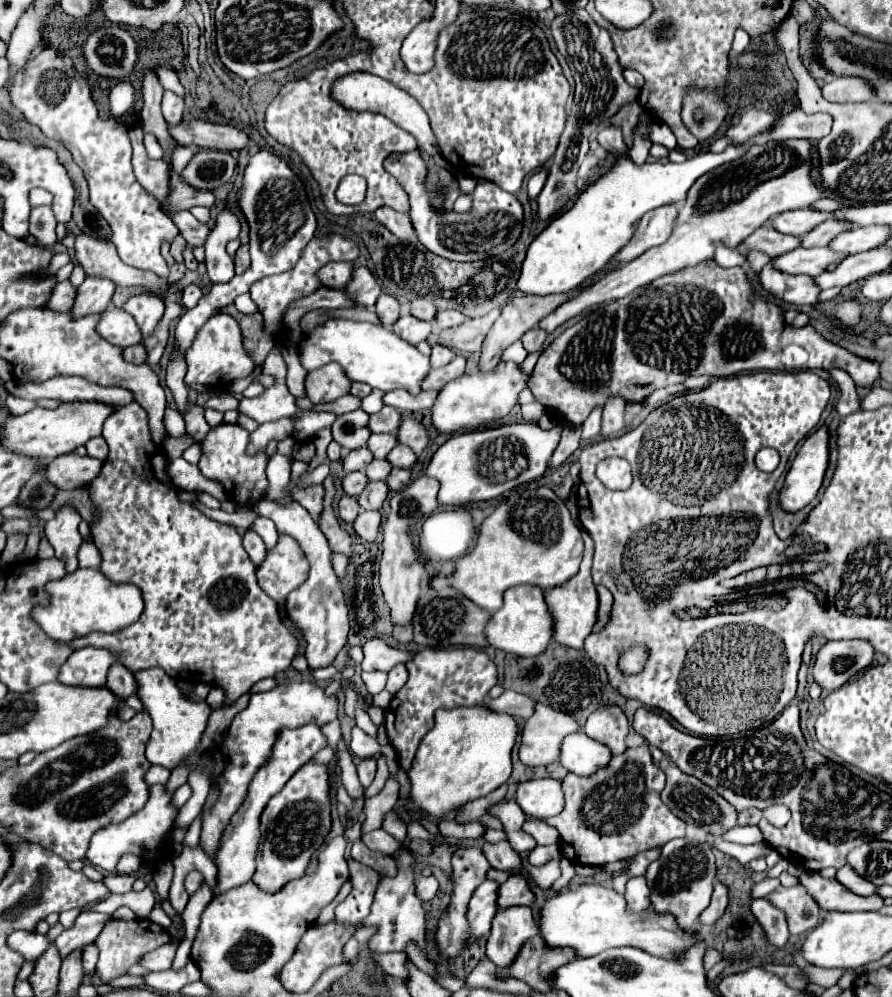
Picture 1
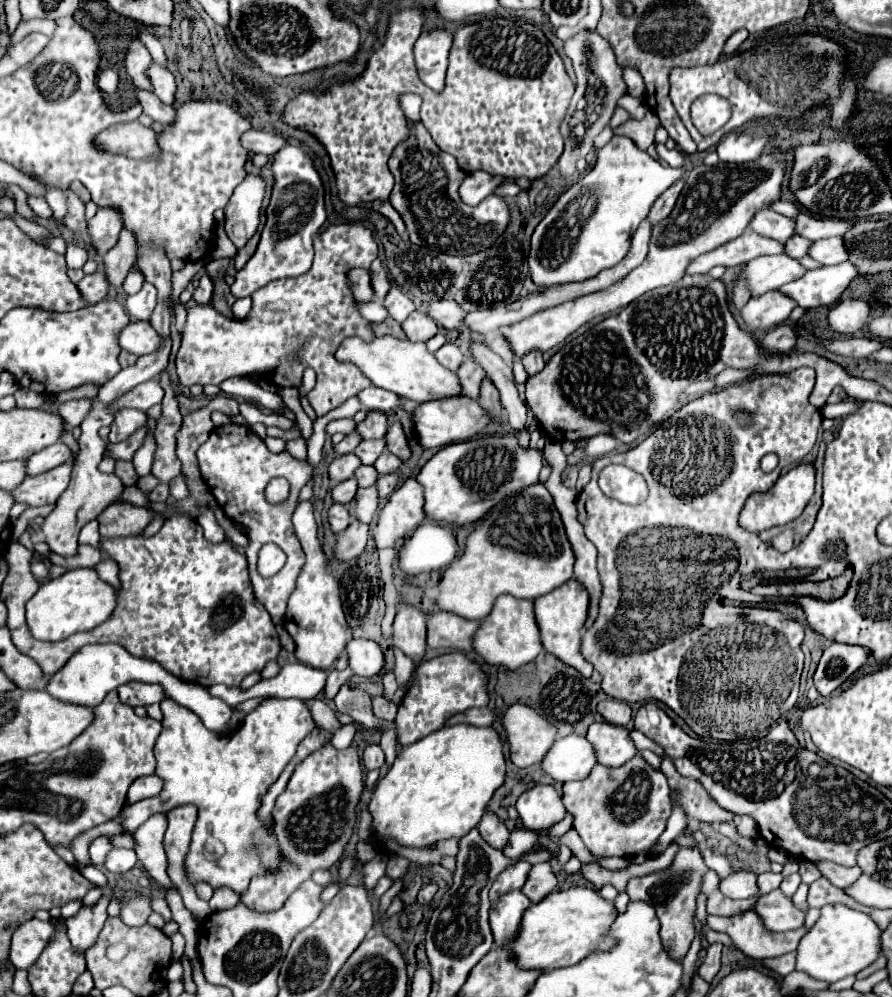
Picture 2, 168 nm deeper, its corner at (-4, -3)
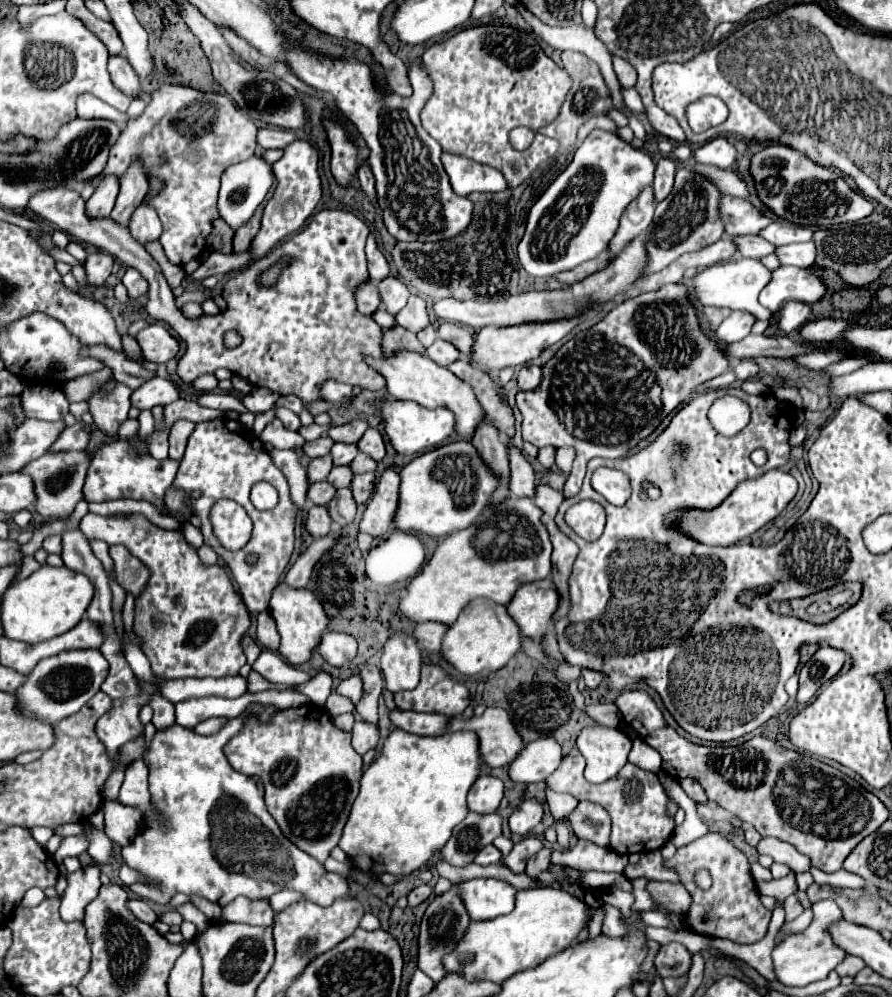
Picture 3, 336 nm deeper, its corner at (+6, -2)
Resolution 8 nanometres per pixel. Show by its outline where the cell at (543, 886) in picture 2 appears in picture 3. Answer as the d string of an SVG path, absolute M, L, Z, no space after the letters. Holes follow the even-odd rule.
M550 847L540 849L540 851L528 861L528 865L526 865L526 875L528 875L528 877L536 877L536 875L540 875L542 871L546 871L548 865L550 865L550 853L552 853Z

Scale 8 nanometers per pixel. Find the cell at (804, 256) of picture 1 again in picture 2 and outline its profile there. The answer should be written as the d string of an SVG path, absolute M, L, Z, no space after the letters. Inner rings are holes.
M776 254L776 256L760 256L756 260L750 260L744 264L736 276L736 282L740 278L746 280L746 288L750 290L750 296L762 296L770 290L778 290L782 284L798 280L806 270L790 256Z

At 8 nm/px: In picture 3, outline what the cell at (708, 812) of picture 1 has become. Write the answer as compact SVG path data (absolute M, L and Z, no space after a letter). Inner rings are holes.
M680 779L680 785L694 803L706 803L708 801L704 789L700 787L700 783L696 779Z

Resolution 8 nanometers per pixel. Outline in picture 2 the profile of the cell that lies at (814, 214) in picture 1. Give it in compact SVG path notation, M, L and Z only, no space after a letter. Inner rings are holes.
M762 208L760 212L756 212L756 216L752 218L752 224L748 228L760 236L768 236L768 238L780 240L780 242L786 242L794 234L792 218L776 214L770 208Z

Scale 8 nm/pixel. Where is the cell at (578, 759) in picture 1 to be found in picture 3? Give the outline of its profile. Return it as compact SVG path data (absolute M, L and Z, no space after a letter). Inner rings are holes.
M554 737L536 739L510 765L510 779L516 783L546 781L562 763L562 745Z

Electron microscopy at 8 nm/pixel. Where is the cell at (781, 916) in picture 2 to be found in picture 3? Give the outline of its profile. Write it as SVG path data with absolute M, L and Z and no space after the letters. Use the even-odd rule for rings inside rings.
M708 833L696 839L694 843L678 849L676 859L666 861L666 865L674 867L680 873L682 885L688 889L688 893L694 899L690 911L686 913L686 925L690 931L696 931L700 935L724 937L736 943L756 943L766 935L772 911L760 903L758 891L752 887L750 865L744 853L738 851L728 839L716 833ZM698 869L710 871L712 875L710 891L702 891L694 883L694 873Z

